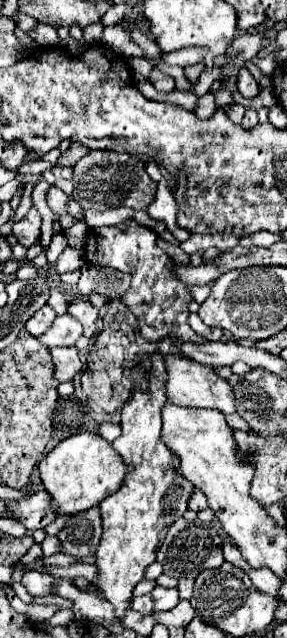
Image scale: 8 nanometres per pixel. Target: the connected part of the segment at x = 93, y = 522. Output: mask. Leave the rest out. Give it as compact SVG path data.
M87 509L69 517L57 539L63 543L61 551L71 557L87 557L97 551L101 537L101 515L99 509Z

